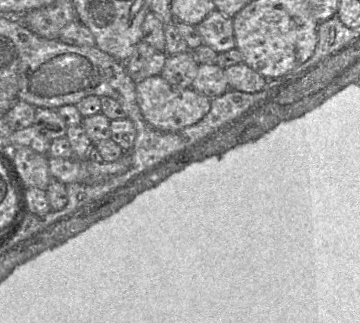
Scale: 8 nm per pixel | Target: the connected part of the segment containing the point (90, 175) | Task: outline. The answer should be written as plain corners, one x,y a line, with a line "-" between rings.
130,154
124,155
114,162
90,163
75,157
49,157
49,171
53,179
63,184
83,183
98,184
110,176
121,174
130,167

